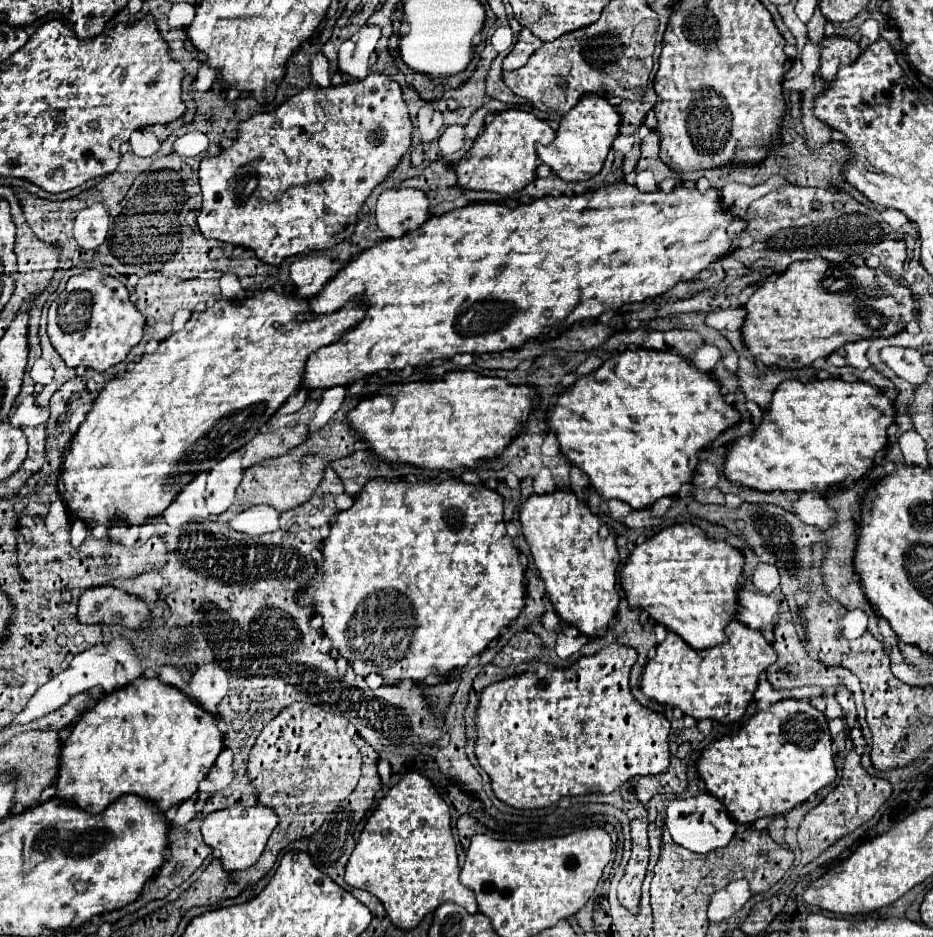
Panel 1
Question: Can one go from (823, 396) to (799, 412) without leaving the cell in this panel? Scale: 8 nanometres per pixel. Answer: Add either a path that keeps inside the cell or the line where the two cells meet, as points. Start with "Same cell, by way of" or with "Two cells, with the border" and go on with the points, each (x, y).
Same cell, by way of (823, 400)

